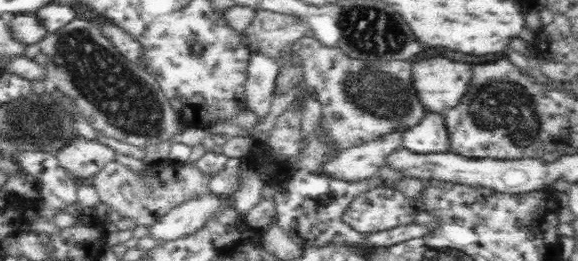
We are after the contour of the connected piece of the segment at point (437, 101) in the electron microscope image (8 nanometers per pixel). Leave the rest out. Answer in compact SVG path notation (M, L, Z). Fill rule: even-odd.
M432 57L414 65L414 79L422 104L442 114L444 109L456 107L466 95L474 79L474 67L448 57Z

